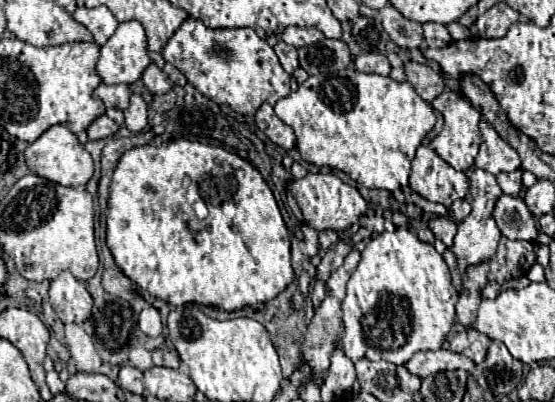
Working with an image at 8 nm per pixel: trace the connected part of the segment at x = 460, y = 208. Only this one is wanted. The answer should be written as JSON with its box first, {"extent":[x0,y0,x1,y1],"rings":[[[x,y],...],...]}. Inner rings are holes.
{"extent":[450,199,470,221],"rings":[[[466,199],[454,201],[454,203],[452,203],[452,207],[450,207],[450,211],[454,213],[454,219],[456,219],[456,221],[462,221],[462,219],[470,213],[470,203],[468,203]]]}

